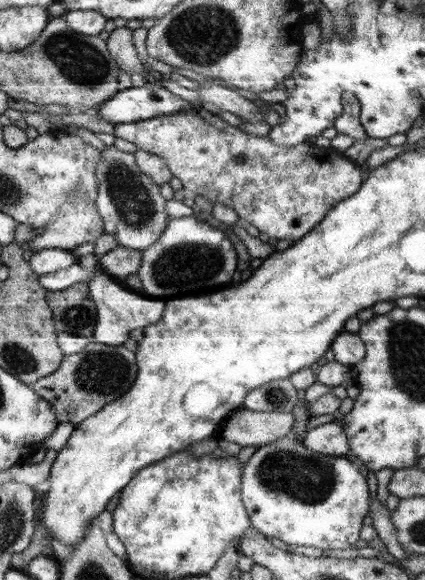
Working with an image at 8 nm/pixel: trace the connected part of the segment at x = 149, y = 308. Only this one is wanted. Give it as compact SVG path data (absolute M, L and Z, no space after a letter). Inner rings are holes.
M99 268L96 269L96 273L87 284L89 294L97 309L97 322L91 338L93 341L109 346L123 345L130 338L129 332L132 329L145 328L156 323L162 317L165 308L163 299L149 297L139 291L132 290L122 281L106 274Z

